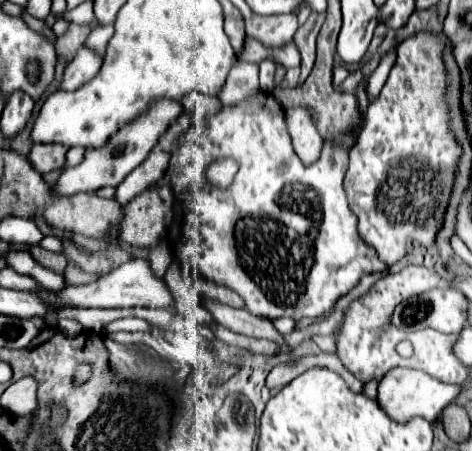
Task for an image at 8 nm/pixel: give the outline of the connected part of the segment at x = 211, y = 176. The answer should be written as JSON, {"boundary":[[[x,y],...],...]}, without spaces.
{"boundary":[[[224,158],[220,162],[214,162],[208,168],[206,176],[216,186],[230,186],[232,184],[232,178],[236,176],[236,170],[238,170],[236,162],[232,162],[232,158]]]}

